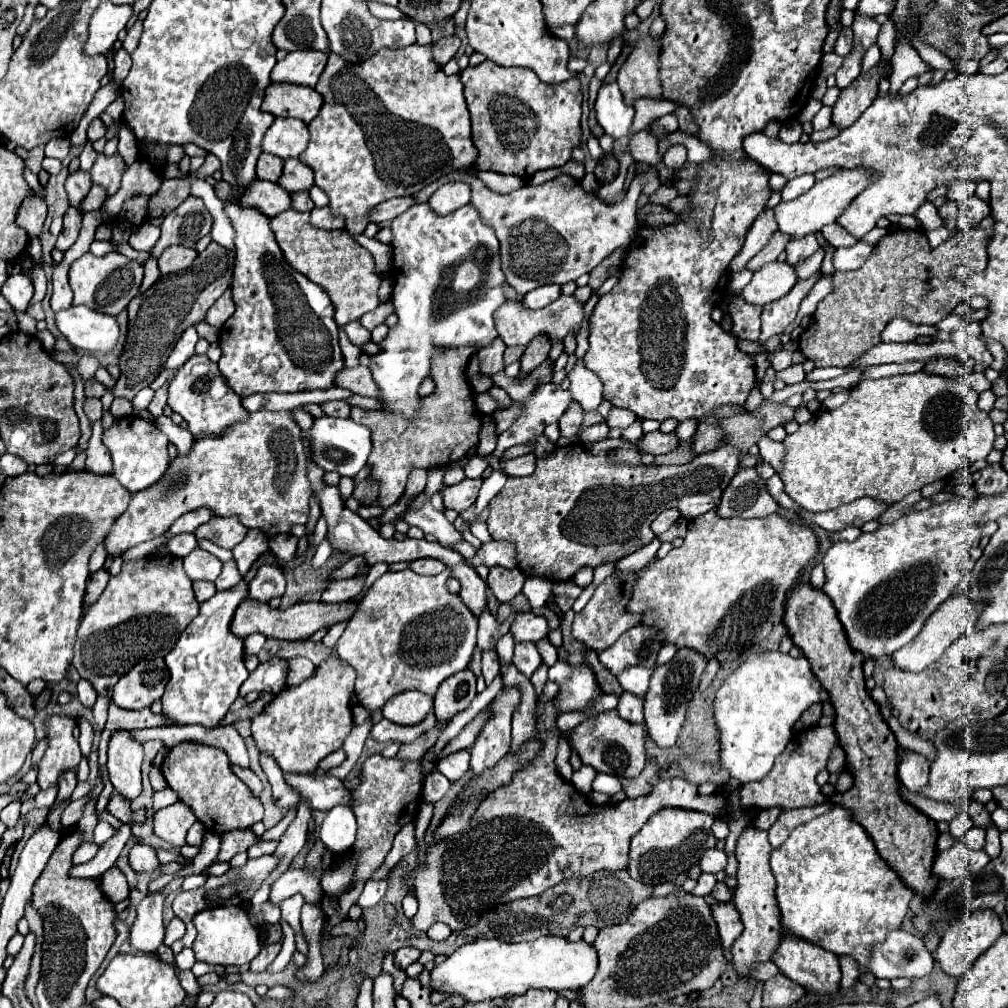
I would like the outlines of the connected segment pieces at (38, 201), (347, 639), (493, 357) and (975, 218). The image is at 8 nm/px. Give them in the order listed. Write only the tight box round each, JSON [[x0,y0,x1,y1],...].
[[16,196,48,238],[336,570,478,712],[478,338,506,376],[956,196,990,230]]

